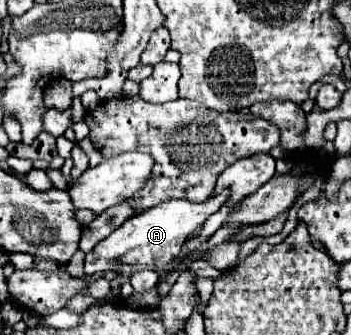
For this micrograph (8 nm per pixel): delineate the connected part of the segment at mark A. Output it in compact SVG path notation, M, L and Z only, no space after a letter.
M223 191L221 195L211 197L203 203L185 203L185 199L171 199L169 203L161 203L161 207L153 207L141 215L133 215L119 229L115 229L109 237L99 241L93 247L93 251L85 255L85 275L93 277L93 275L107 273L107 271L115 271L117 263L123 263L123 265L139 263L139 265L145 265L161 273L165 265L173 263L179 257L185 237L193 233L199 225L203 225L209 219L209 215L219 211L223 201L227 199L227 193L229 191Z

